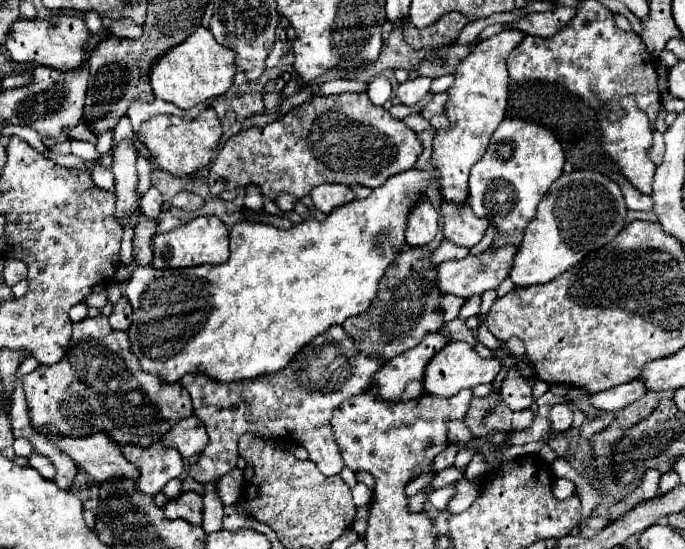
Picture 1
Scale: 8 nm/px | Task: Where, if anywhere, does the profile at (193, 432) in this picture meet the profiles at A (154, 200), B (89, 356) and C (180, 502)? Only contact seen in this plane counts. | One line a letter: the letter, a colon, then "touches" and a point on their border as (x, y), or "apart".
A: apart
B: touches (175, 423)
C: apart

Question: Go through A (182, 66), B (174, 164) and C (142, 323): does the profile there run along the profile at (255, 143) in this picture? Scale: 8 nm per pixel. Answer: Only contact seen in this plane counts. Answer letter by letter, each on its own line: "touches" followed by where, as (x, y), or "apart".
A: apart
B: touches (212, 159)
C: touches (392, 175)

